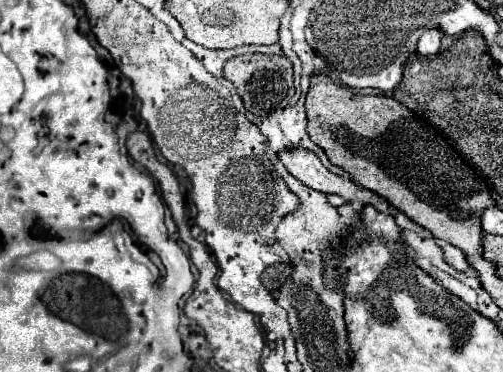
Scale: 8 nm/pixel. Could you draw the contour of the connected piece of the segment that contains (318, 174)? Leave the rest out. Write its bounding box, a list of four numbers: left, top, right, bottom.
[279,147,397,215]

